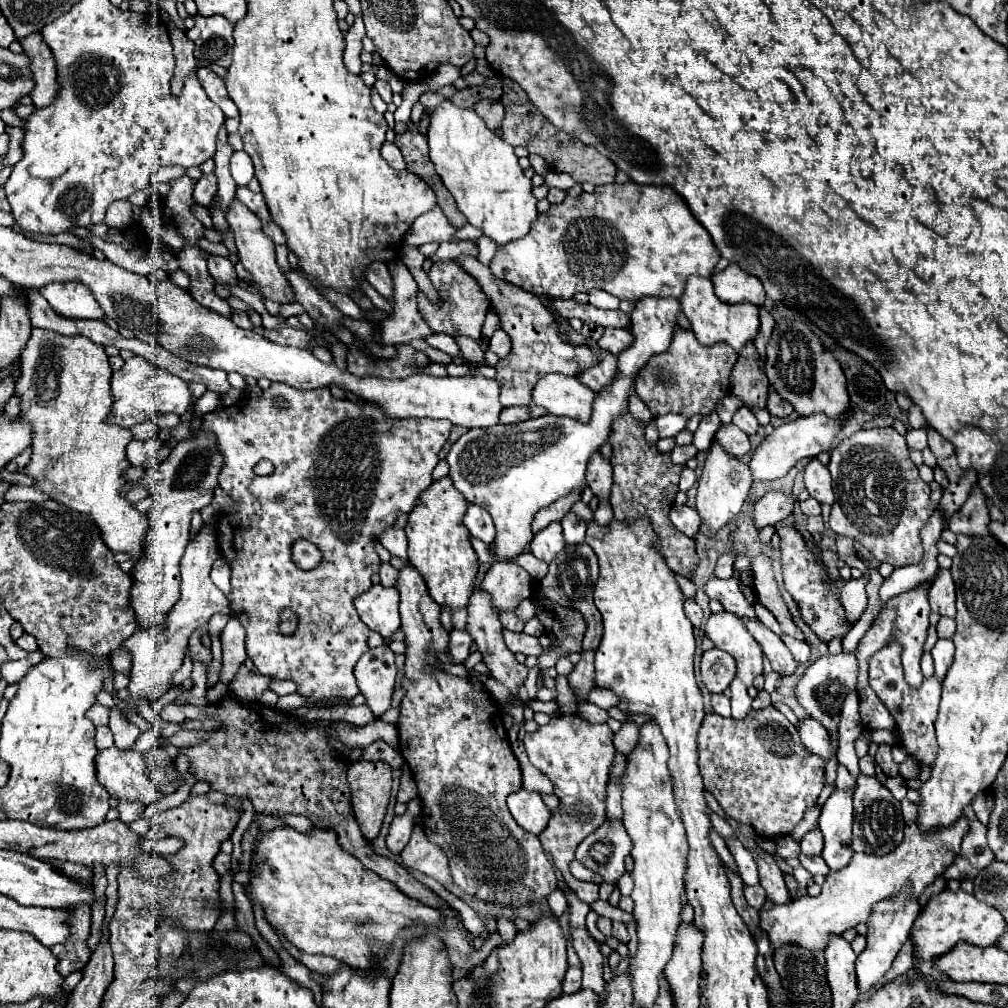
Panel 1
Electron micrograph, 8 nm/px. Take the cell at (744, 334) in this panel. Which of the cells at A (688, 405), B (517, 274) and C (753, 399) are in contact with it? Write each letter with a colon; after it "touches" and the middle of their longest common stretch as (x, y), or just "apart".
A: touches (712, 344)
B: touches (690, 277)
C: touches (744, 344)

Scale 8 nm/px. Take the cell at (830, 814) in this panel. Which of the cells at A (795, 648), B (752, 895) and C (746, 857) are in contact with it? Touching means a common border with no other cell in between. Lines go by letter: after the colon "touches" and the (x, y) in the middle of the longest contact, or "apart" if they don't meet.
A: apart
B: apart
C: apart

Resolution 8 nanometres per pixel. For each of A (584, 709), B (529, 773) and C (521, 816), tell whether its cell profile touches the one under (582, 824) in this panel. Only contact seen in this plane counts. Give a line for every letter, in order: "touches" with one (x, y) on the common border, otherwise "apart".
A: touches (590, 722)
B: touches (536, 766)
C: touches (546, 826)

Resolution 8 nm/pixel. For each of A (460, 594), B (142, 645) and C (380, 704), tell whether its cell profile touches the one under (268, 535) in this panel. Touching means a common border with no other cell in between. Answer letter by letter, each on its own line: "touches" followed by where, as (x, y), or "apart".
A: touches (418, 496)
B: touches (218, 546)
C: touches (353, 669)

